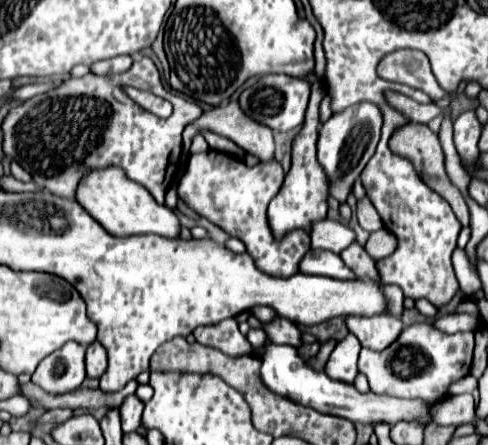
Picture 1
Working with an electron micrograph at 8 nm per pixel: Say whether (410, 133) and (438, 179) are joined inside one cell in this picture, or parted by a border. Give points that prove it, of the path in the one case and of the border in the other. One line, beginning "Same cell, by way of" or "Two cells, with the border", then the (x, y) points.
Same cell, by way of (436, 165)

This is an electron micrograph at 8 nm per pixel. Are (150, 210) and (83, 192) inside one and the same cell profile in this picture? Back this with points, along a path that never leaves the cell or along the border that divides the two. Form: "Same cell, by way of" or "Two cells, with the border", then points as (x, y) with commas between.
Same cell, by way of (138, 217), (108, 202)

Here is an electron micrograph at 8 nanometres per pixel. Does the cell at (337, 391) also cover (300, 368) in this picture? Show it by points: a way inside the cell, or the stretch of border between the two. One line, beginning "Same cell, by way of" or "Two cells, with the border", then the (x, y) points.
Same cell, by way of (315, 382)

